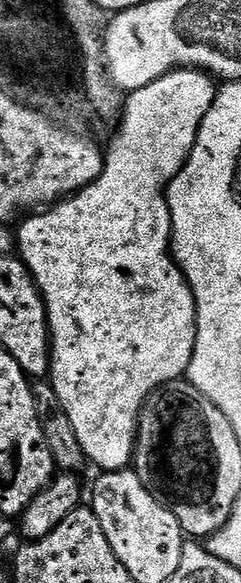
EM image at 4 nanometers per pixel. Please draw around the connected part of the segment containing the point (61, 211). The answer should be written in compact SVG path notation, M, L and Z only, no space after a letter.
M178 69L169 71L163 77L159 77L151 85L132 92L124 100L124 108L121 112L119 126L116 128L117 136L113 139L109 151L105 155L105 167L101 170L101 176L90 187L83 188L76 195L61 200L60 203L33 213L20 224L17 231L16 250L19 257L25 262L25 268L29 270L41 295L45 298L45 308L49 318L49 334L51 336L51 360L48 378L52 387L62 403L62 409L67 415L67 420L74 427L74 437L77 438L79 451L85 459L89 458L95 466L101 467L102 472L124 471L134 462L135 452L139 447L139 424L141 421L141 407L145 404L149 394L157 391L166 383L178 382L188 372L191 365L191 357L197 340L197 302L193 296L193 290L185 279L185 274L177 268L171 254L173 241L173 222L169 212L169 200L167 192L169 184L191 157L193 146L201 126L205 124L207 113L215 101L218 84L214 76L192 69Z

